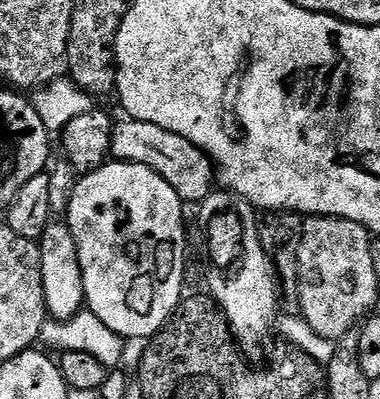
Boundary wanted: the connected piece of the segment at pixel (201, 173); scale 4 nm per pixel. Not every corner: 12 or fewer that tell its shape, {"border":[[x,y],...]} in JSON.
{"border":[[117,120],[111,156],[150,167],[180,200],[202,203],[214,166],[154,123]]}

